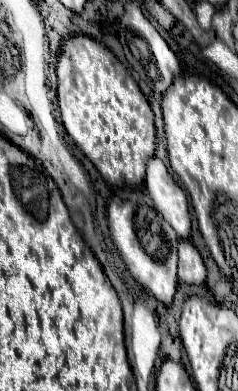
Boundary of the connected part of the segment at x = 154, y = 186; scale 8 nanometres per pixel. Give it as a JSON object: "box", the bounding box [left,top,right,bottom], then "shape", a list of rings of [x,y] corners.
{"box":[145,156,191,240],"shape":[[[153,156],[147,164],[145,186],[149,190],[151,200],[155,202],[157,214],[161,214],[177,232],[179,238],[187,240],[191,234],[191,216],[187,194],[177,186],[165,164]]]}

